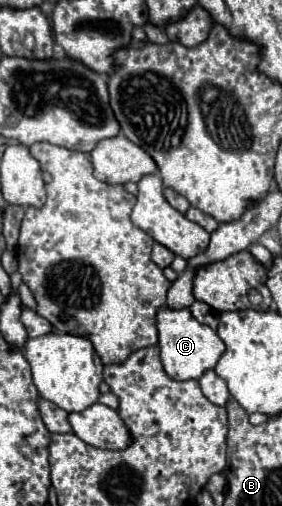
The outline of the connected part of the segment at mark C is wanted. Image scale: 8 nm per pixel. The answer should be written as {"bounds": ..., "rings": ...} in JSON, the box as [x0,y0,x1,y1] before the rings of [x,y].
{"bounds":[156,307,226,381],"rings":[[[170,307],[158,309],[156,327],[158,327],[158,345],[164,371],[176,381],[200,379],[204,371],[216,367],[218,359],[226,349],[216,331],[212,331],[208,325],[198,323],[192,317],[190,309],[170,309]]]}

